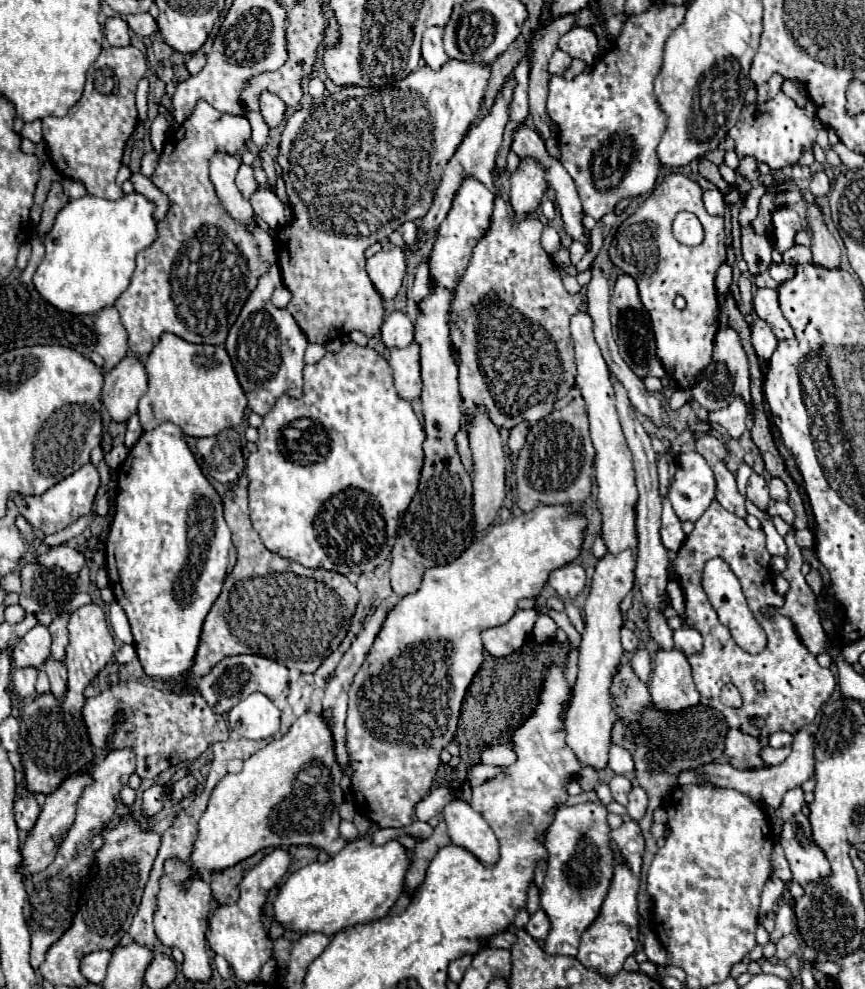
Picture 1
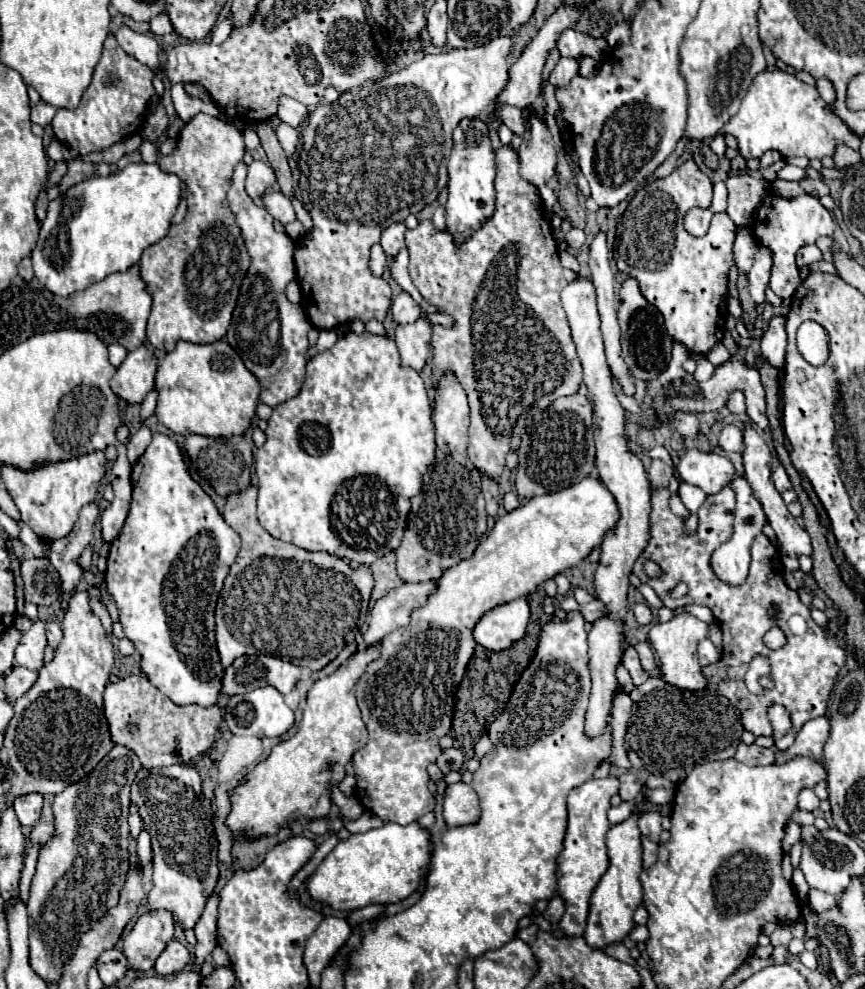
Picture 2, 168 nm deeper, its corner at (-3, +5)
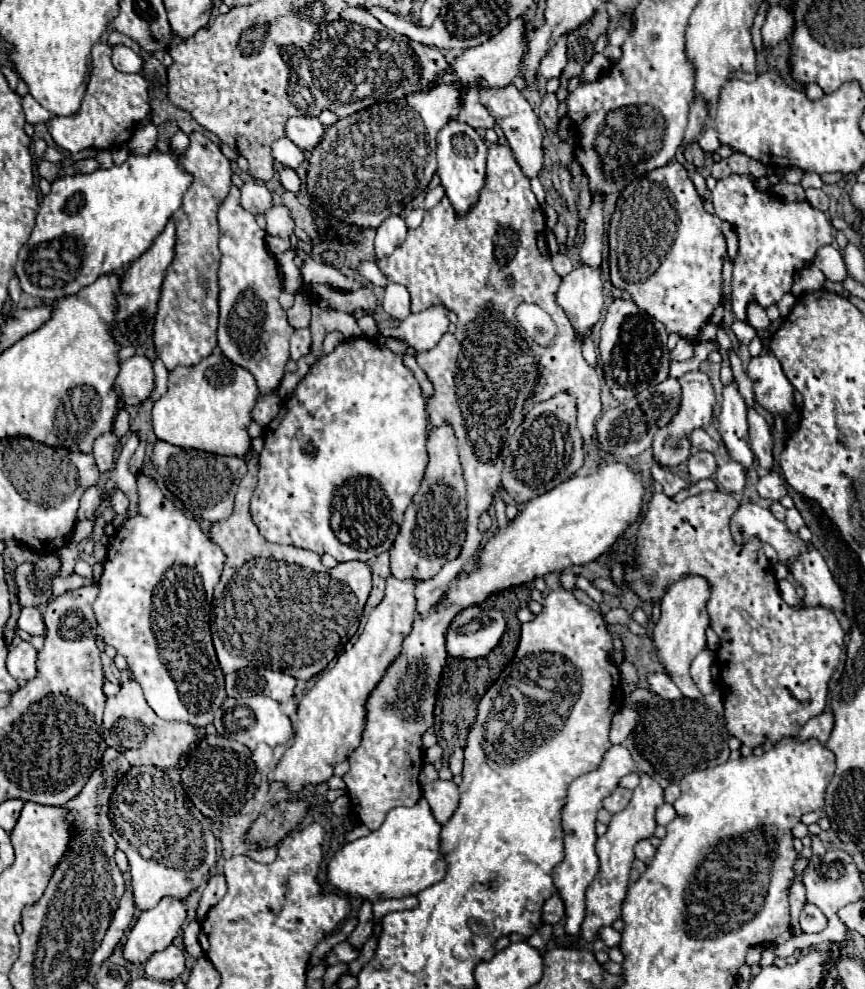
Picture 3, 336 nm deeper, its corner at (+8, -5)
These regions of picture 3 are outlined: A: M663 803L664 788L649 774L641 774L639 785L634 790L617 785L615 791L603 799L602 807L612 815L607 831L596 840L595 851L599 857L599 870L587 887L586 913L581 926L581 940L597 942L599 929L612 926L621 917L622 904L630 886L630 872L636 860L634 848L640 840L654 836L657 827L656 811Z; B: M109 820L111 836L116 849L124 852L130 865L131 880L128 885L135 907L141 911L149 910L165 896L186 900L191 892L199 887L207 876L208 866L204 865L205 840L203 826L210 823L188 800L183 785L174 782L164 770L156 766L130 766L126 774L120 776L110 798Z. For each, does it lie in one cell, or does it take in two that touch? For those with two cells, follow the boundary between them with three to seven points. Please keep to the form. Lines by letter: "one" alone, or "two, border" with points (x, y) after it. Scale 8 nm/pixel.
A: two, border (632, 791), (625, 807), (611, 814)
B: one

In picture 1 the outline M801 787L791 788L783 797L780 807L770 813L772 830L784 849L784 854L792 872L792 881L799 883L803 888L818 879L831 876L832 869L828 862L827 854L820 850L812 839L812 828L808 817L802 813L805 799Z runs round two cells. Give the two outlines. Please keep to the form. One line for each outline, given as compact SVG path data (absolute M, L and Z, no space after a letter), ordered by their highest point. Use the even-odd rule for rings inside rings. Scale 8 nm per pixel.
M800 786L791 788L783 797L780 807L770 813L771 826L775 837L779 836L783 824L802 812L801 809L803 809L803 805L805 805L803 795L804 792L801 790Z
M804 813L795 815L783 824L777 841L784 849L792 881L804 888L818 879L831 876L832 869L827 854L812 839L812 828Z

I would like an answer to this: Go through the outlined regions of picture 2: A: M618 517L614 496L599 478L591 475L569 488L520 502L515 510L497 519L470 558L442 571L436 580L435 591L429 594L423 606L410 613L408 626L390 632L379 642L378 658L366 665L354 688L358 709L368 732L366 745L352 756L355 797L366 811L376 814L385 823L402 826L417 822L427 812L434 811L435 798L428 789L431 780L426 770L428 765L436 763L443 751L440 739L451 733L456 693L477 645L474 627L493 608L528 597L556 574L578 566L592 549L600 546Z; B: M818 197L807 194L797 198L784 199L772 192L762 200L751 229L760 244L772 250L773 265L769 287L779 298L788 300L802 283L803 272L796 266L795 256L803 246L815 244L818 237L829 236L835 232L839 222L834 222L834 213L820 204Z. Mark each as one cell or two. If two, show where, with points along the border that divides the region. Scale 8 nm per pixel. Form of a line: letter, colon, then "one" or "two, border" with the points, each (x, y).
A: one
B: one

